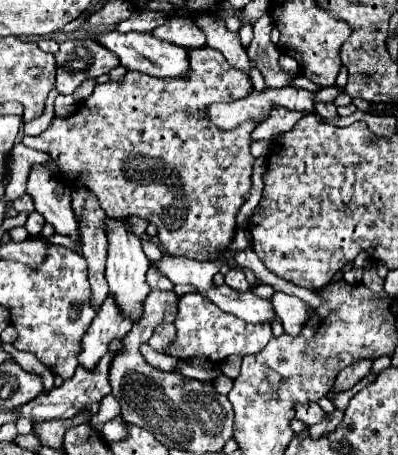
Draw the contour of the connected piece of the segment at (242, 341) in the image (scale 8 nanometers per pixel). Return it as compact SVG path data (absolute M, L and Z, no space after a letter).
M190 292L180 298L174 326L178 330L178 338L170 346L168 354L176 356L180 360L202 356L212 362L222 362L232 354L248 356L248 354L260 352L260 348L264 348L268 344L268 340L272 338L272 328L268 322L248 324L248 322L240 320L238 316L222 312L210 300L204 300L204 296L200 296L198 292Z

